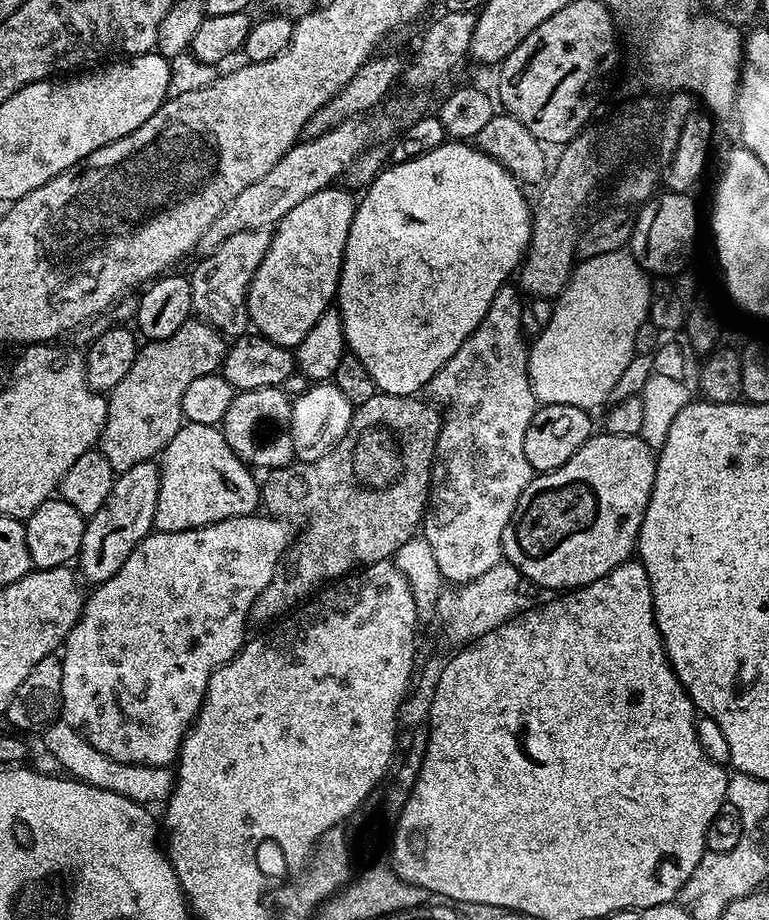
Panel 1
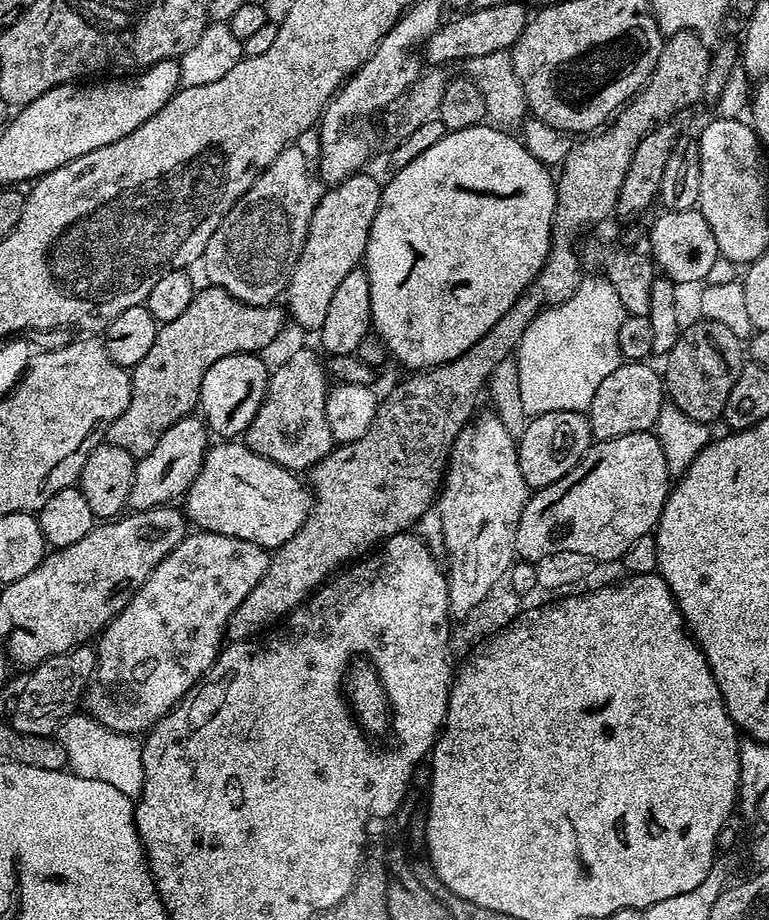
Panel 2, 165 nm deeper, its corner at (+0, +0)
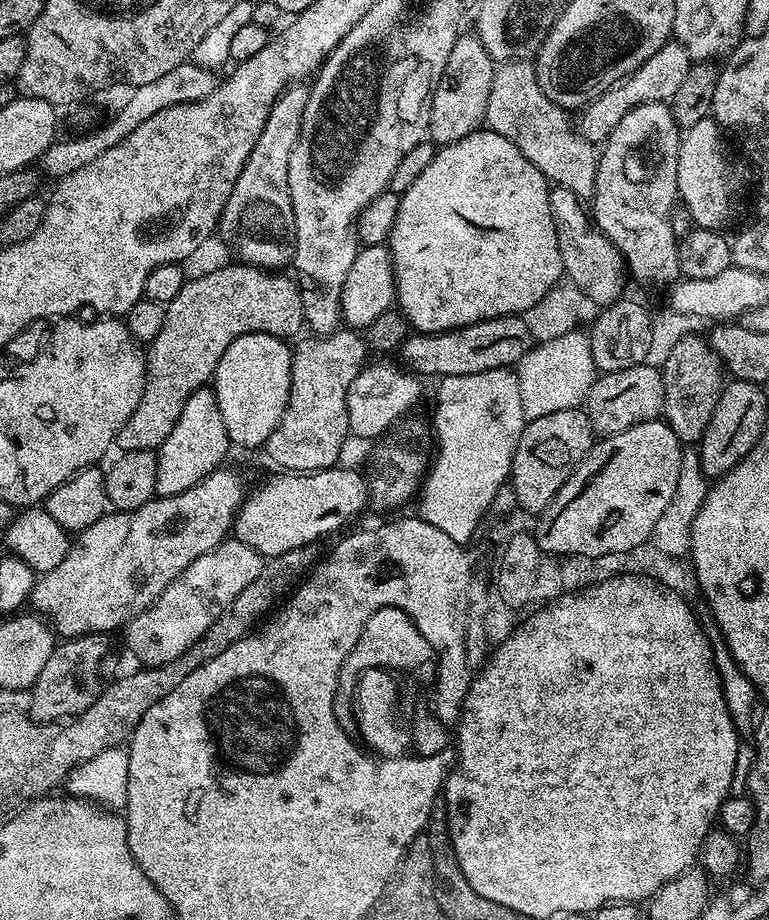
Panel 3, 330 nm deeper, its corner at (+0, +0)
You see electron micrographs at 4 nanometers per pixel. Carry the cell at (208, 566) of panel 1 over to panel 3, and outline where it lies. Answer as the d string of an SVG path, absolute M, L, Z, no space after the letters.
M226 538L217 548L202 554L202 558L194 558L145 612L128 621L122 635L128 639L129 650L144 666L174 662L218 622L234 598L258 578L265 563L265 557L235 538Z

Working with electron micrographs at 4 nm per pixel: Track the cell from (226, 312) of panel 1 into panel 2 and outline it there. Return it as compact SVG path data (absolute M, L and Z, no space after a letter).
M289 146L260 172L260 177L252 183L250 190L238 198L236 205L229 210L226 218L214 230L210 242L202 257L204 276L213 288L226 290L235 300L249 304L251 308L265 308L267 304L277 303L287 289L288 279L302 254L310 218L316 209L318 191L312 185L312 176L308 173L308 160L300 146Z

